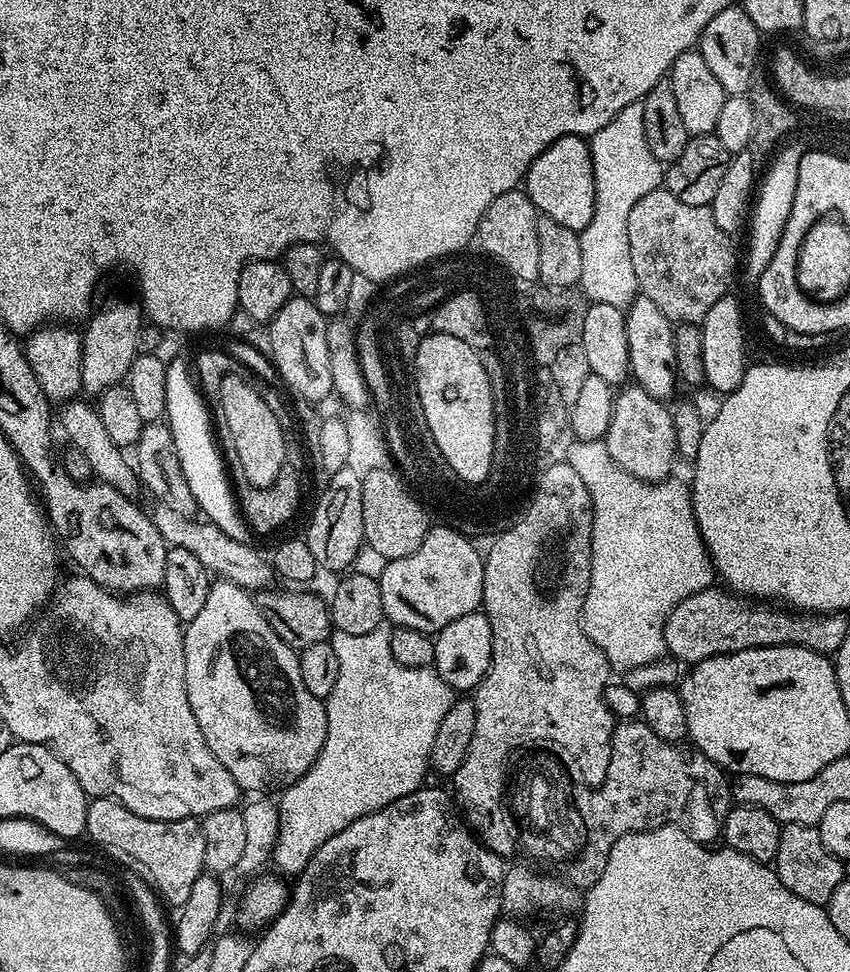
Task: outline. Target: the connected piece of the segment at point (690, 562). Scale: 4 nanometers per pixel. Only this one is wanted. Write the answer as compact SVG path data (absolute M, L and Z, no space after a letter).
M603 440L572 442L568 460L569 465L578 470L578 478L582 478L590 494L592 526L602 526L598 530L620 532L620 568L632 568L632 664L636 668L653 664L665 655L664 623L674 606L714 584L712 557L708 555L708 547L704 545L694 518L689 485L677 478L655 482L640 480L610 458L610 450Z

